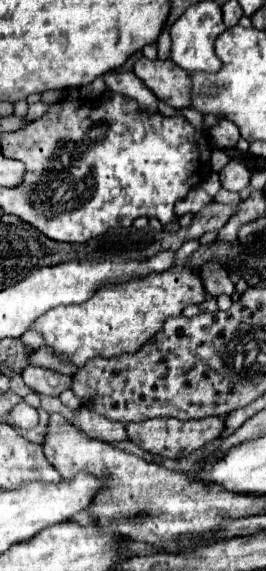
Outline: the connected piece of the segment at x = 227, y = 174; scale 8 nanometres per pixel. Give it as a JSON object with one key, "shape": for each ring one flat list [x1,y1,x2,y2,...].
{"shape":[[232,160,220,172,220,182,222,182,222,188,226,188,230,192,240,192,250,184,250,170,242,162]]}

